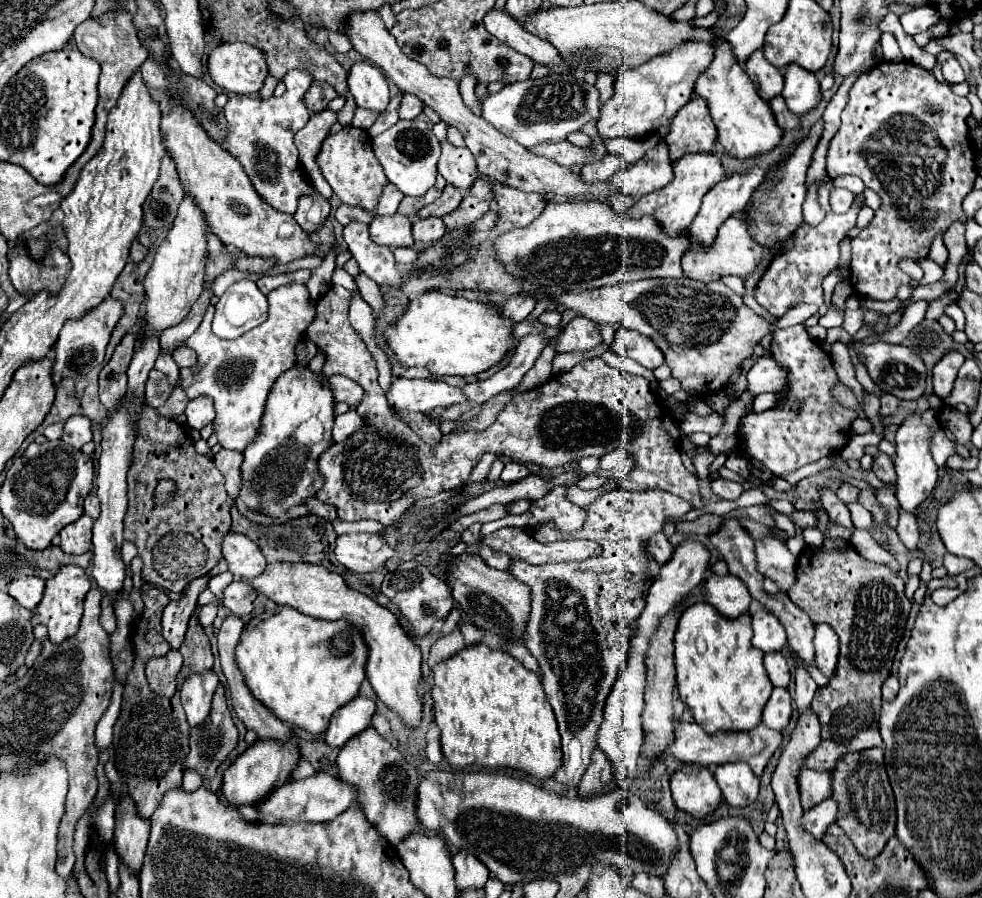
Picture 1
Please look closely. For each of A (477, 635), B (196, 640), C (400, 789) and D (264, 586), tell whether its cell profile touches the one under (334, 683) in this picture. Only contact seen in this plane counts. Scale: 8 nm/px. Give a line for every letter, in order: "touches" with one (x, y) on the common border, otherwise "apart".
A: apart
B: apart
C: touches (354, 736)
D: touches (336, 620)

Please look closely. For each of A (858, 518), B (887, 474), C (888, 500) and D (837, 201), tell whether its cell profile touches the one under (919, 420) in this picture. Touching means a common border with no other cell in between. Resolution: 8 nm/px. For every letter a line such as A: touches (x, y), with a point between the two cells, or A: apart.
A: apart
B: touches (895, 471)
C: touches (896, 496)
D: apart

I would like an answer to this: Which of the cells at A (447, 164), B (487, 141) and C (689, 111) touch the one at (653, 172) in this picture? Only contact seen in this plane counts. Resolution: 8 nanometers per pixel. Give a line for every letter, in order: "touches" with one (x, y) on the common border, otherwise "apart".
A: apart
B: touches (615, 186)
C: touches (668, 151)

